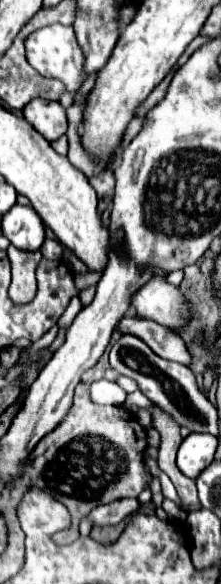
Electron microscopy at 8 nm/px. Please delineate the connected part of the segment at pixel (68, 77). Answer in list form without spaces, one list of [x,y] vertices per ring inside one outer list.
[[[46,25],[40,27],[36,31],[32,31],[26,39],[24,39],[24,47],[26,47],[26,59],[28,63],[42,75],[48,79],[58,79],[66,85],[66,89],[70,93],[76,93],[84,81],[84,53],[76,41],[74,29],[72,25]]]

